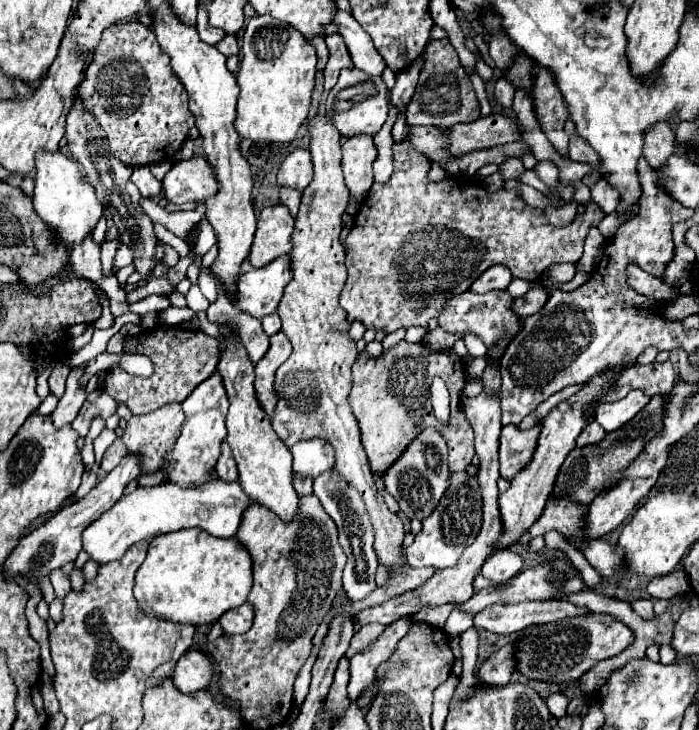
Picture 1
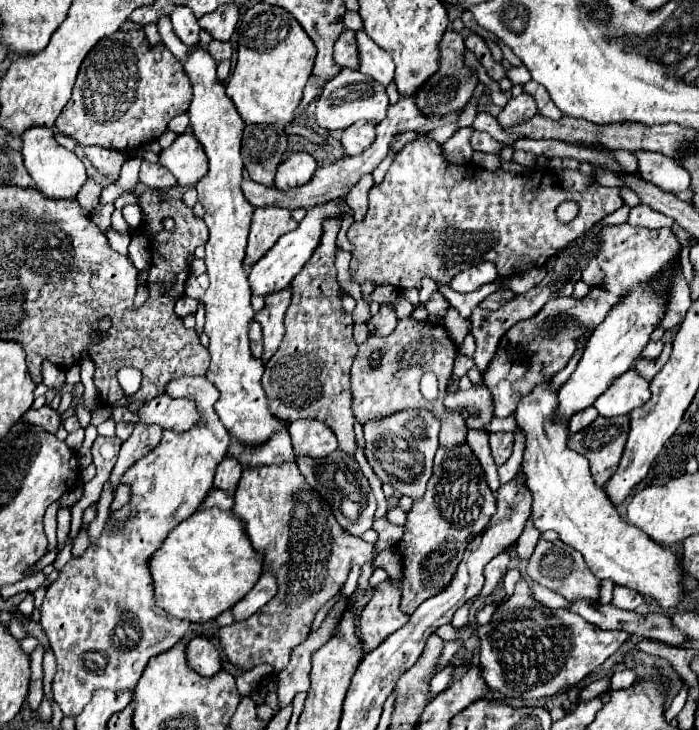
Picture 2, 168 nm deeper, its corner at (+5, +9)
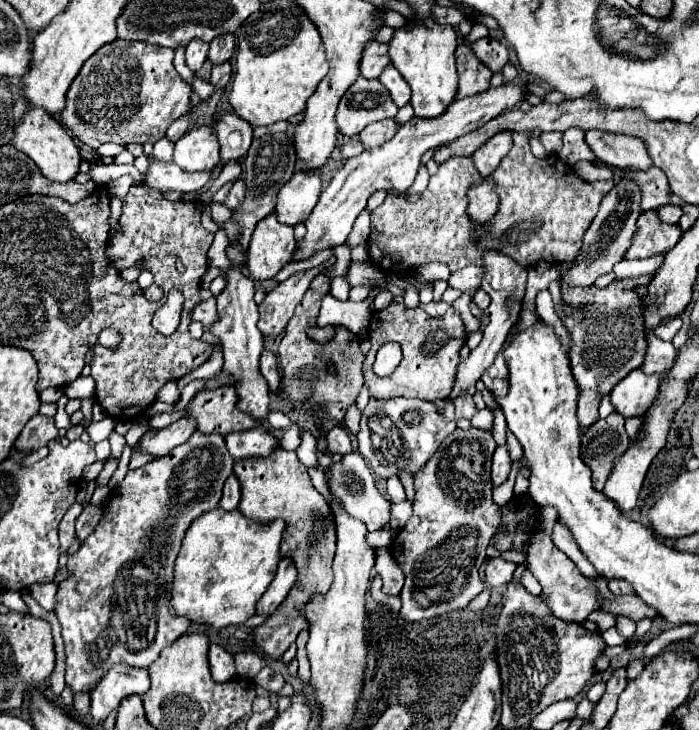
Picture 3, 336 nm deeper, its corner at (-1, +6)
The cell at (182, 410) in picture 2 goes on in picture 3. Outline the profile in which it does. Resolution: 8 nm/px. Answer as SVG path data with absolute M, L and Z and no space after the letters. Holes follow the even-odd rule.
M234 387L204 389L194 395L186 409L186 419L194 419L200 433L228 435L232 431L252 429L260 423L236 409Z

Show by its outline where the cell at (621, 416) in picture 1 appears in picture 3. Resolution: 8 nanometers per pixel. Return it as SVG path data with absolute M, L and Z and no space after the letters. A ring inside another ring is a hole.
M634 369L614 385L610 401L622 417L644 415L660 393L660 381L658 375L646 375L640 369Z

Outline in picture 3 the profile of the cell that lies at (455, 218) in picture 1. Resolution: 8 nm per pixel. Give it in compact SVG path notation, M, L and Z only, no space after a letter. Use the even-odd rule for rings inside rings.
M530 132L514 133L512 149L493 172L492 179L500 202L498 213L494 215L494 221L490 221L490 225L474 225L474 221L466 217L468 189L476 183L486 181L475 168L471 157L452 157L450 161L444 161L438 167L438 173L430 177L426 191L422 191L416 203L408 203L404 193L402 195L388 193L386 201L372 211L372 231L368 241L370 241L370 261L374 263L374 267L390 275L390 273L406 273L410 269L418 269L422 265L438 261L448 265L450 271L458 271L466 265L482 265L482 253L490 249L498 249L498 253L510 255L522 267L532 267L542 259L546 263L566 263L574 259L582 245L580 237L590 227L590 221L598 213L602 197L608 193L610 187L614 187L614 181L586 183L580 177L576 177L570 165L566 165L556 155L536 159L530 153L530 137Z

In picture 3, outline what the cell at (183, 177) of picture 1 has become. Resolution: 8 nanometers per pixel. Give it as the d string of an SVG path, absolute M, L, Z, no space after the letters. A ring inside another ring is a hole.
M194 125L176 141L172 161L186 171L212 171L218 165L218 139L208 125Z

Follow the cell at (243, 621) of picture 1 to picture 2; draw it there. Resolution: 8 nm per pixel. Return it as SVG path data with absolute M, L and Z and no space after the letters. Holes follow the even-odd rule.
M264 572L262 578L256 582L256 586L232 608L232 614L236 620L246 620L250 618L254 612L258 612L264 604L268 604L274 594L278 590L278 584L276 584L276 576L272 572Z

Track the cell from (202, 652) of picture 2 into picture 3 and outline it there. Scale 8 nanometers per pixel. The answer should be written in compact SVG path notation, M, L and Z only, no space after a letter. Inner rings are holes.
M210 645L208 661L210 661L212 679L218 681L218 683L226 683L226 681L230 681L236 675L234 657L226 649L222 649L220 645Z

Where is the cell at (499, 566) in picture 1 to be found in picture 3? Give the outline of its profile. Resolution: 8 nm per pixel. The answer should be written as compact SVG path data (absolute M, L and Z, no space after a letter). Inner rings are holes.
M500 557L490 559L488 569L486 569L486 581L488 581L488 585L490 585L490 587L506 585L506 583L512 579L514 569L516 569L516 563L504 561L504 559L500 559Z

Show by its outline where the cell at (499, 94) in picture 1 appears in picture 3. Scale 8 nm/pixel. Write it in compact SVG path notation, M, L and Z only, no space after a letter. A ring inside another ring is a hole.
M484 37L484 39L474 41L470 47L472 47L474 55L476 55L492 73L500 73L502 67L508 63L508 49L506 49L504 43L496 41L496 39Z

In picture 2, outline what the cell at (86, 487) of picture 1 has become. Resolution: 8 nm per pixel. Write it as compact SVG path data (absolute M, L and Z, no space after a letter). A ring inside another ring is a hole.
M62 508L58 512L58 548L64 546L64 540L70 532L70 510L68 508Z

